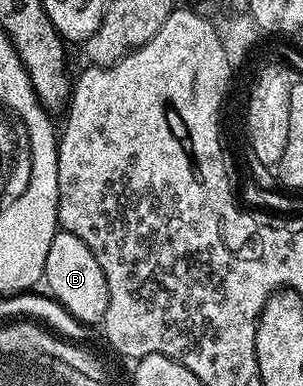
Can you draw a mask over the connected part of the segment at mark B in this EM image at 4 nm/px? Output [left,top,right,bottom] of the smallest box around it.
[42,230,108,325]

